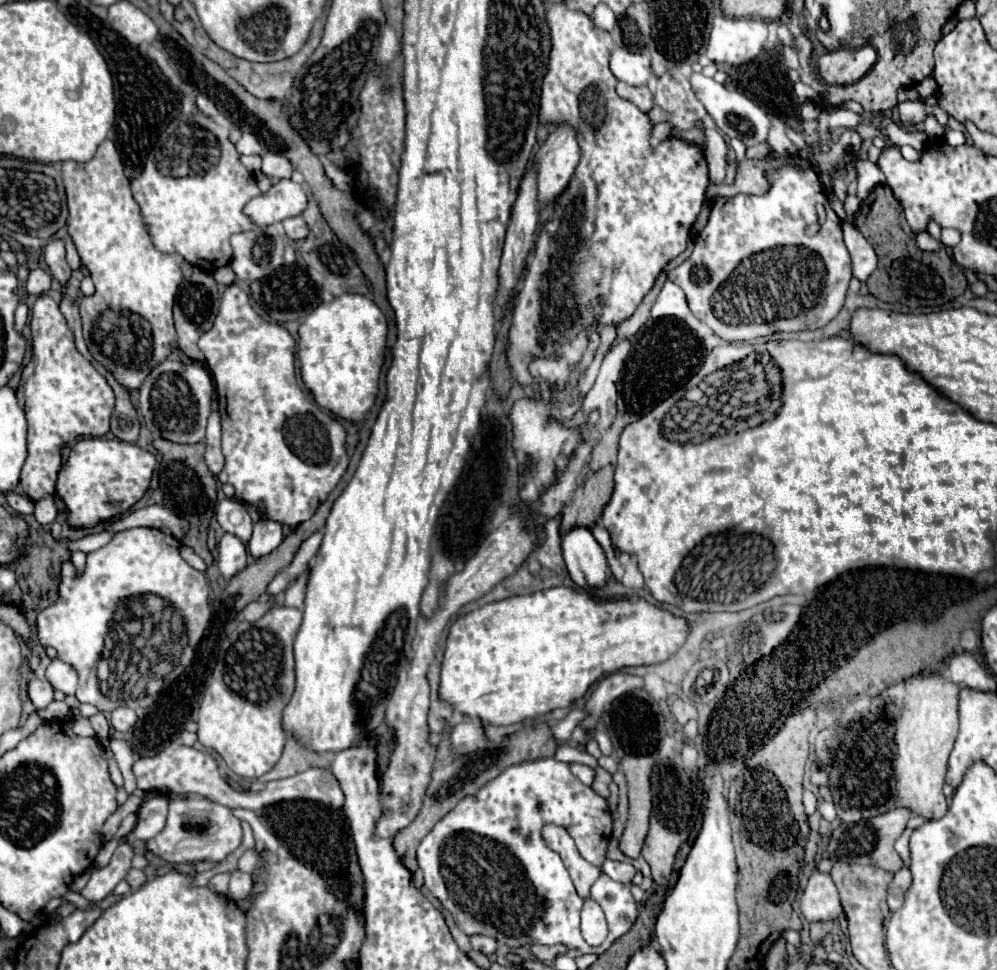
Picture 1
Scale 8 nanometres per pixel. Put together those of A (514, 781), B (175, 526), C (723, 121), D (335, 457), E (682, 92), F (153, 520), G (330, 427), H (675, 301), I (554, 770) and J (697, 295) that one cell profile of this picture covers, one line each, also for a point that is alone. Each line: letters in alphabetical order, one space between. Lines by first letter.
A I
B F
C
D G
E
H
J

